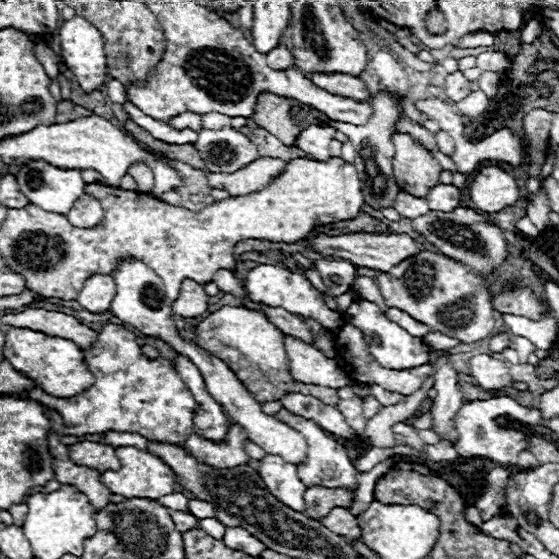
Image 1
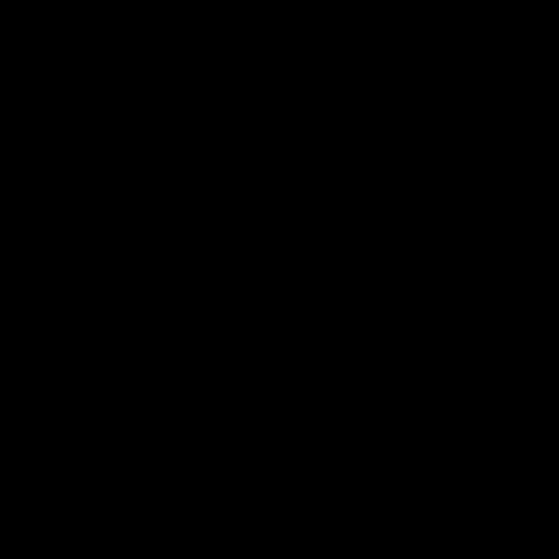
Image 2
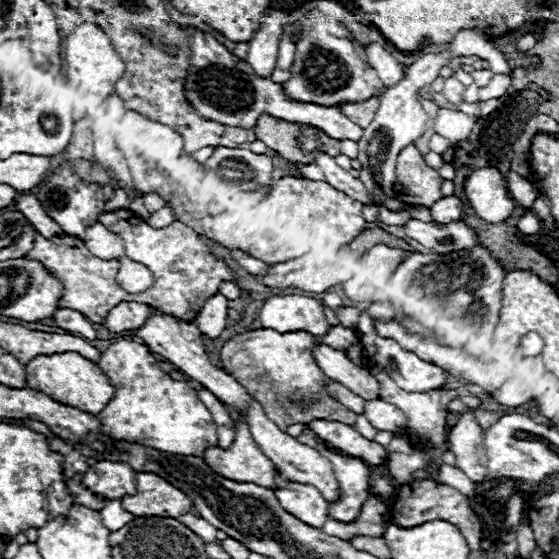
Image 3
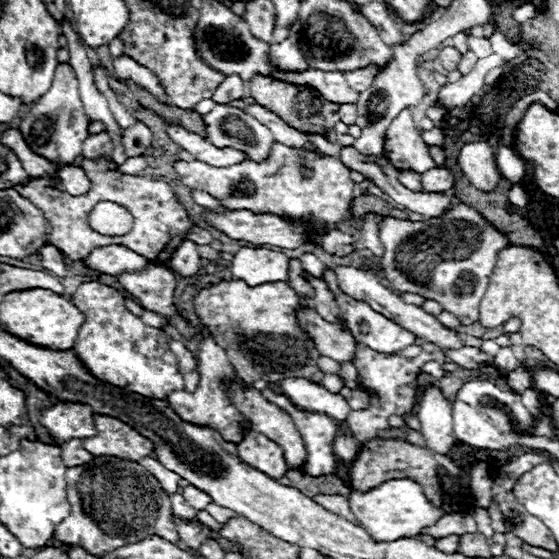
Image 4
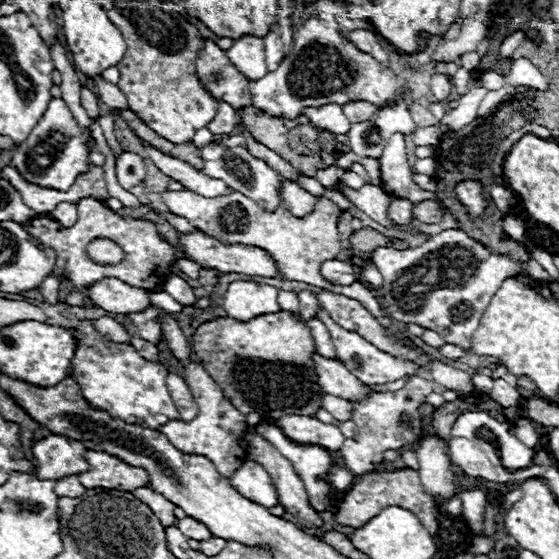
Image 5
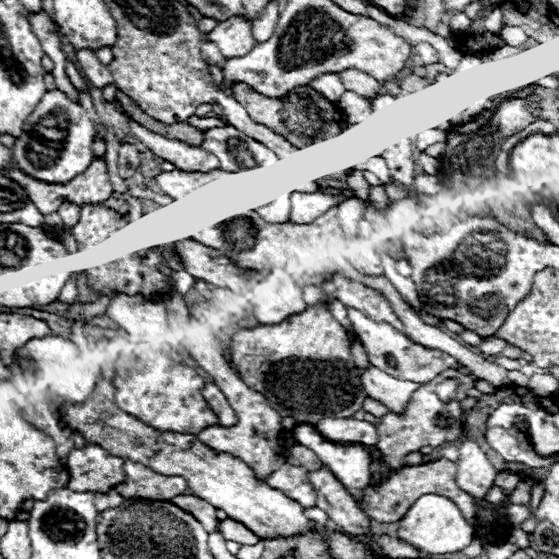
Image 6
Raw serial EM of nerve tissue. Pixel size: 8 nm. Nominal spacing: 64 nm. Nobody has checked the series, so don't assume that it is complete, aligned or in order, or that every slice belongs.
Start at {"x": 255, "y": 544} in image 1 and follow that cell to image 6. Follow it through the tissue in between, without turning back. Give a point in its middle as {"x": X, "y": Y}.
{"x": 252, "y": 555}

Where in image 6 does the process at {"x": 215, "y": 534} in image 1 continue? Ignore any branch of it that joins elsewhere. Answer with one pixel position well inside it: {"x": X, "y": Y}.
{"x": 233, "y": 531}

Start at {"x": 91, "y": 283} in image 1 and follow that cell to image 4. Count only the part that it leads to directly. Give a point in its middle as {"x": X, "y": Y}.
{"x": 112, "y": 259}

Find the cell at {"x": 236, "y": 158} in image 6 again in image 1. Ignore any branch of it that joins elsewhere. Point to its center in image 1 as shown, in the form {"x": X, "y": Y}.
{"x": 220, "y": 150}

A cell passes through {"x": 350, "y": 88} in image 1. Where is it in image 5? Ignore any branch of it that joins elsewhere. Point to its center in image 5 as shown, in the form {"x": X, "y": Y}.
{"x": 356, "y": 112}

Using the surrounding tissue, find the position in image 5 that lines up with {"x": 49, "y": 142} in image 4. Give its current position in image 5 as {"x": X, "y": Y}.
{"x": 41, "y": 176}

